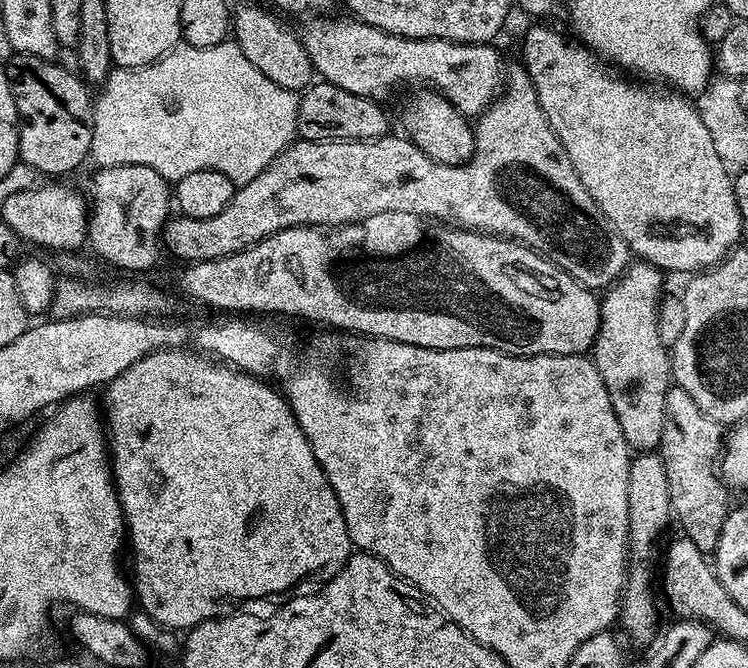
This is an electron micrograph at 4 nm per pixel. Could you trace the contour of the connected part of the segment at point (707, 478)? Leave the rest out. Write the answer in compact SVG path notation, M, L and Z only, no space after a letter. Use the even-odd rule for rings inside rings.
M672 386L666 394L666 410L658 455L666 466L666 486L670 486L672 516L680 523L683 539L694 542L705 554L715 553L718 534L730 511L730 489L720 479L718 457L726 439L725 425L719 424L710 414L702 414L698 402L686 390Z

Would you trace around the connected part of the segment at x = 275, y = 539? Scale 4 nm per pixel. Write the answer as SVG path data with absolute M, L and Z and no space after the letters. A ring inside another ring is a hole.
M187 347L160 348L157 352L146 354L106 385L105 392L108 393L104 396L104 404L102 400L106 439L110 445L112 482L116 485L116 493L124 511L130 552L132 548L133 573L130 580L134 585L134 600L139 611L145 612L154 618L154 622L169 630L187 630L204 620L217 620L220 616L272 616L280 605L288 603L289 594L295 593L299 584L308 584L311 580L333 580L354 552L338 498L328 485L322 466L318 466L314 450L310 450L310 442L306 434L302 434L302 426L298 426L287 399L277 389L276 393L270 385L264 384L268 382L259 376L241 372L239 368L217 362L199 351L188 351Z

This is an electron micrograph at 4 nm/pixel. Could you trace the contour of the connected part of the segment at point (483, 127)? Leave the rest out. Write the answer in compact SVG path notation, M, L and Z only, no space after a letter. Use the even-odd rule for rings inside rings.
M523 63L507 65L502 91L486 111L475 117L474 131L472 157L464 164L434 162L403 135L389 134L376 140L297 139L281 150L258 178L239 185L222 214L214 214L214 218L177 215L169 219L164 225L163 247L167 251L169 248L178 259L188 260L184 262L217 260L246 250L283 228L319 226L327 230L341 224L358 224L379 212L409 212L449 226L517 240L566 270L566 274L586 288L604 290L616 283L630 263L628 243L614 231L602 210L598 210L594 198L586 194L586 186L582 186L562 142L558 142L558 134L554 134L538 102Z

